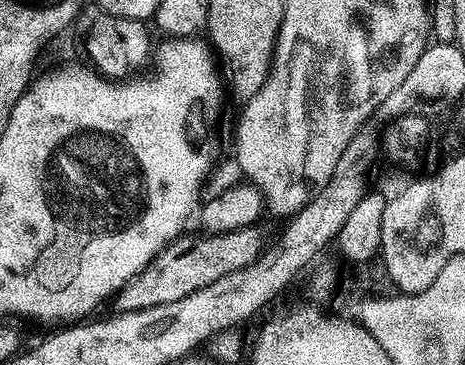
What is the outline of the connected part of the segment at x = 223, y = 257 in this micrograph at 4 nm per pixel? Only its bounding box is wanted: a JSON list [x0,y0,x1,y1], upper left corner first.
[113,227,263,311]

